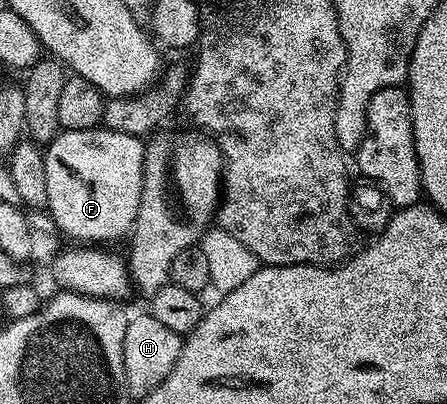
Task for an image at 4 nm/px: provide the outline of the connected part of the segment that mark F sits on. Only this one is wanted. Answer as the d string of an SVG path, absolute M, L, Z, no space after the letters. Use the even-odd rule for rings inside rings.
M97 127L74 131L65 129L56 134L55 139L44 149L44 162L46 163L46 195L48 196L47 212L56 224L57 230L68 237L73 237L76 243L102 243L98 241L112 241L129 232L138 215L138 203L142 199L142 175L144 174L144 146L145 142L134 134L120 134L118 131Z

